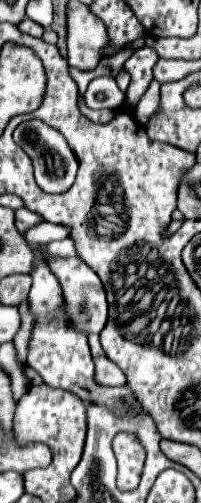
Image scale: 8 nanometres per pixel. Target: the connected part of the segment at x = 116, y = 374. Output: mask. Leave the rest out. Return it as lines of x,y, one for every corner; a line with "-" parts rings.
96,333
88,335
88,343
90,343
90,349
92,349
92,359
94,359
94,365
96,365
98,383
102,383
102,385
126,385
124,371
120,371
120,367
116,367
116,363
112,363
106,357

